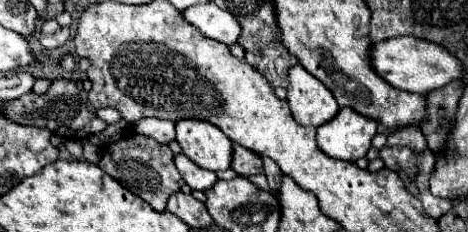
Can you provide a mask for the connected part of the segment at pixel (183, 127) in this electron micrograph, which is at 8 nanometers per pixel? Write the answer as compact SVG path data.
M182 119L174 123L174 127L182 153L198 167L210 171L222 171L230 167L232 141L218 131L218 127L194 119Z

